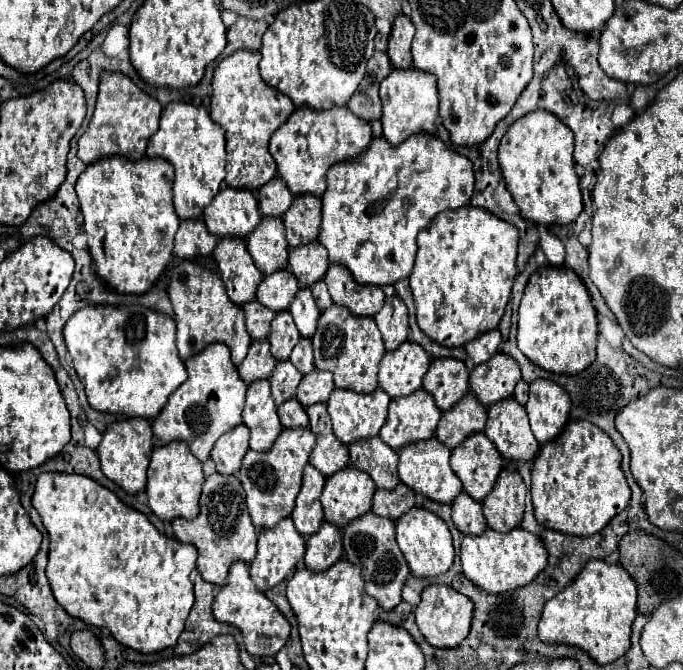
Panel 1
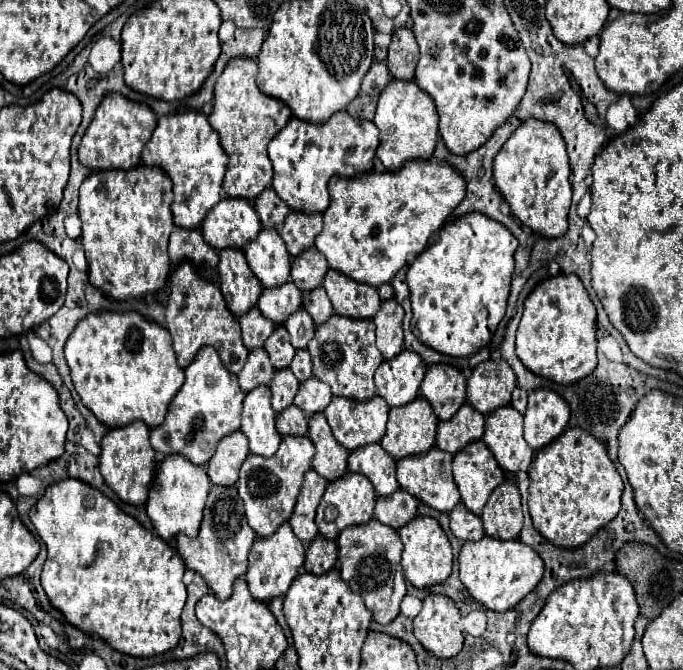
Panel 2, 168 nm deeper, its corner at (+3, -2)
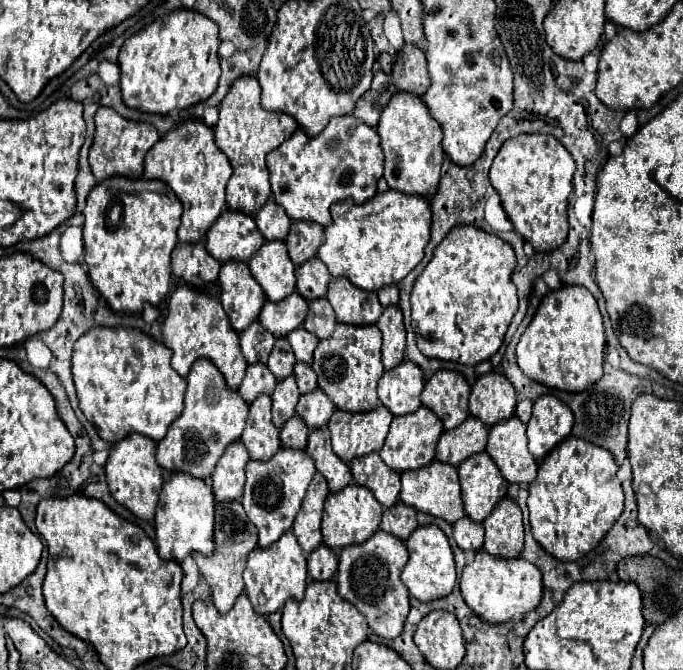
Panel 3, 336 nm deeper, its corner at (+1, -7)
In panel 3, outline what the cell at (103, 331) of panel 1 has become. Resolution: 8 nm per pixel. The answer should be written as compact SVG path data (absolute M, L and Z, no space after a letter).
M94 327L76 341L72 375L78 393L78 407L82 409L86 419L94 423L100 439L108 443L118 443L130 433L142 433L152 441L160 441L166 435L170 423L182 413L186 391L186 379L172 369L170 359L172 351L164 343L158 343L156 339L144 335L138 329Z

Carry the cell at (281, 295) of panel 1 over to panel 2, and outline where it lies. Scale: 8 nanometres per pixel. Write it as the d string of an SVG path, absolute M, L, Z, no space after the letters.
M286 282L276 288L264 288L258 298L258 310L274 324L284 324L286 318L302 304L302 292L294 282Z

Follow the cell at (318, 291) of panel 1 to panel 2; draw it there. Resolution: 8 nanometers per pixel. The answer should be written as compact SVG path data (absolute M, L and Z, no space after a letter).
M322 286L310 290L310 292L304 292L302 296L302 304L304 308L310 312L314 324L322 324L328 320L328 316L334 312L332 310L332 304L330 304L330 298L326 296L326 290Z

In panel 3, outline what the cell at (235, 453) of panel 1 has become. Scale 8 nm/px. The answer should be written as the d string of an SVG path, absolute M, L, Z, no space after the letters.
M240 441L228 445L212 475L212 493L218 501L238 501L242 497L242 487L246 481L244 469L248 461L248 451Z

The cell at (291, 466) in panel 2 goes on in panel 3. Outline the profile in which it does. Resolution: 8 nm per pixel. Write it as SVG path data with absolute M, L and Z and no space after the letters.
M282 447L270 461L248 461L242 505L248 519L258 527L258 547L272 547L292 527L314 473L310 455L296 449Z

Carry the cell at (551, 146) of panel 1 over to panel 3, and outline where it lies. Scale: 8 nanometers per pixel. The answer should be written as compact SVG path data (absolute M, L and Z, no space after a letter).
M530 133L530 135L512 137L500 147L498 155L494 157L494 163L490 169L490 181L492 181L494 189L498 191L498 195L502 199L502 207L504 207L508 219L512 221L514 229L526 241L530 241L536 251L542 251L542 253L552 251L552 249L560 247L568 237L566 209L568 209L568 195L572 191L572 175L574 175L574 159L568 153L568 149L564 149L564 145L560 145L558 139L552 135Z

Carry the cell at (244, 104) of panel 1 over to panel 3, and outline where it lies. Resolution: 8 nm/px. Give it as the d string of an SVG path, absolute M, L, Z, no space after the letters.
M244 75L232 83L228 95L220 103L220 119L214 125L214 141L216 145L228 155L230 165L234 169L228 187L226 187L226 203L232 211L256 213L272 195L268 169L266 169L266 155L280 147L296 129L298 123L286 113L266 111L260 103L260 89L256 85L254 75Z

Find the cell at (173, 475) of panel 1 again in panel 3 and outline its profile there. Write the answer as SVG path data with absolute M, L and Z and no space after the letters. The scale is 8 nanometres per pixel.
M174 473L168 477L160 491L160 501L156 507L156 545L162 559L174 559L182 563L192 553L212 555L214 551L214 505L216 499L210 485L202 479L190 477L186 473Z

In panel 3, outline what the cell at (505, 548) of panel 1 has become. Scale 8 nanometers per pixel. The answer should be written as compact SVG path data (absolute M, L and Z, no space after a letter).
M478 551L472 561L466 563L460 579L460 589L466 605L486 623L500 625L536 609L542 601L542 575L524 557L496 559L484 551Z

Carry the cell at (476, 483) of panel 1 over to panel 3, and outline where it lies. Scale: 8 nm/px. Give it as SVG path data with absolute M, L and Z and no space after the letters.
M484 451L462 461L458 473L466 515L472 521L482 523L496 503L506 497L508 481Z

